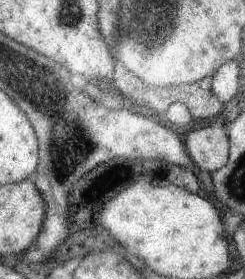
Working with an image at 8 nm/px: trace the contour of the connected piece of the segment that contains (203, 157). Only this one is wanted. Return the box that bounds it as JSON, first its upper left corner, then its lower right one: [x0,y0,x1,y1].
[183,125,228,174]

